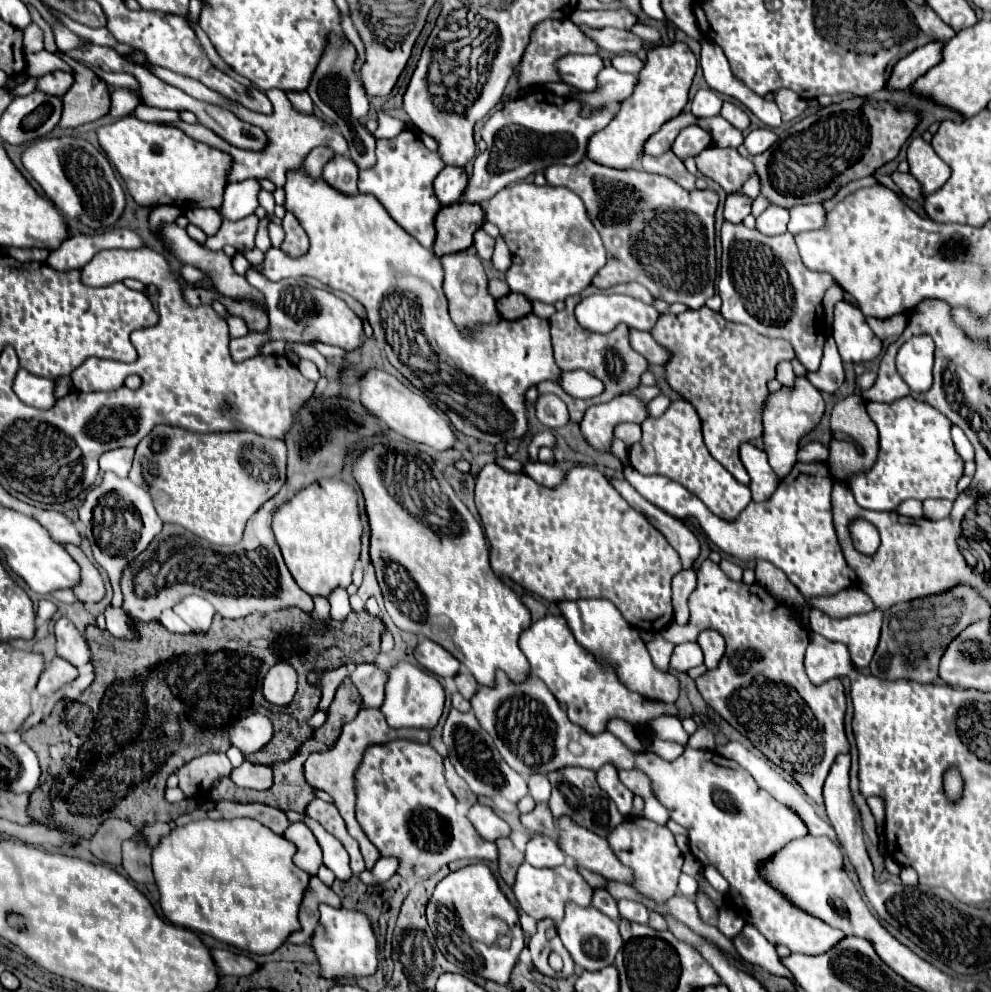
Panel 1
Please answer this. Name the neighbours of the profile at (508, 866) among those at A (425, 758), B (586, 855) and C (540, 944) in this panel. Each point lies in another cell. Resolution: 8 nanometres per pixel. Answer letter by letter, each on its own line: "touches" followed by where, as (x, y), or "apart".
A: touches (497, 850)
B: apart
C: apart

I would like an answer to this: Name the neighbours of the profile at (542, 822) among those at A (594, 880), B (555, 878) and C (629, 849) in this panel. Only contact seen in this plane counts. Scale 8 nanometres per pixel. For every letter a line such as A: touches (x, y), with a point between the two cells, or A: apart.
A: apart
B: apart
C: apart

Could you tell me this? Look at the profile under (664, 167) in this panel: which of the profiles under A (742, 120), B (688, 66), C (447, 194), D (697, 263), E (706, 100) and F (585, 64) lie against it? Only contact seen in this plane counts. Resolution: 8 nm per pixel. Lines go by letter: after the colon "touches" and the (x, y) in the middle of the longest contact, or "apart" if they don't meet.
A: apart
B: touches (639, 160)
C: apart
D: touches (667, 177)
E: apart
F: apart

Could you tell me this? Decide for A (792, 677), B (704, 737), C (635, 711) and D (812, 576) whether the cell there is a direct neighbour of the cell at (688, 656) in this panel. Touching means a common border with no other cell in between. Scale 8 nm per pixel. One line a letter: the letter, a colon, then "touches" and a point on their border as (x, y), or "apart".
A: touches (685, 642)
B: apart
C: apart
D: apart

